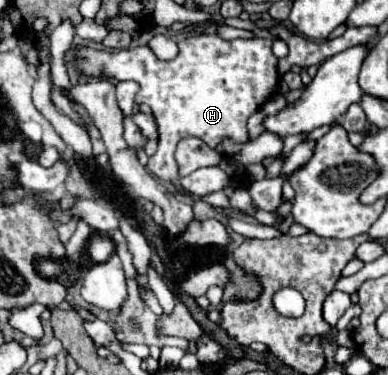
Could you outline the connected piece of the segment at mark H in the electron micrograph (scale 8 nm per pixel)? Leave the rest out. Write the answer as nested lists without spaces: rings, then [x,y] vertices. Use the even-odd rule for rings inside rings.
[[[198,34],[188,36],[178,42],[178,56],[170,62],[160,62],[148,46],[128,48],[122,52],[102,52],[92,48],[78,48],[78,64],[84,76],[96,78],[114,78],[114,80],[134,80],[140,84],[136,102],[144,102],[152,108],[154,120],[158,124],[158,152],[148,160],[148,170],[168,182],[178,182],[176,172],[178,166],[174,162],[176,144],[184,138],[200,138],[210,148],[218,148],[224,138],[234,142],[248,142],[248,118],[262,108],[270,98],[278,94],[278,58],[272,54],[272,40],[270,38],[252,38],[252,40],[224,40],[218,34]]]

